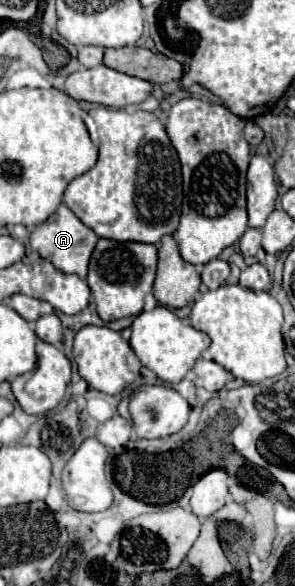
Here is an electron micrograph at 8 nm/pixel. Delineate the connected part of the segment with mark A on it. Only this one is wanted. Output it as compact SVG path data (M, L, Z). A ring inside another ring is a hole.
M64 203L42 225L38 225L30 235L30 245L34 251L40 253L40 257L52 261L52 265L56 269L60 269L64 273L74 273L82 279L86 279L88 261L90 261L90 255L92 255L96 243L98 243L98 235L90 227L86 227Z

